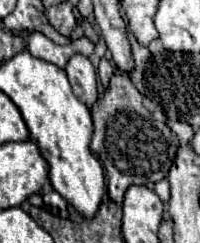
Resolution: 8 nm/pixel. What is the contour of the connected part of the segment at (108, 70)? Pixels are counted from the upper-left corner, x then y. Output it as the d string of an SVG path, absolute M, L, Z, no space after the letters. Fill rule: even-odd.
M105 58L101 59L97 73L102 85L107 88L109 86L110 78L115 73L114 67L109 63L109 61Z

